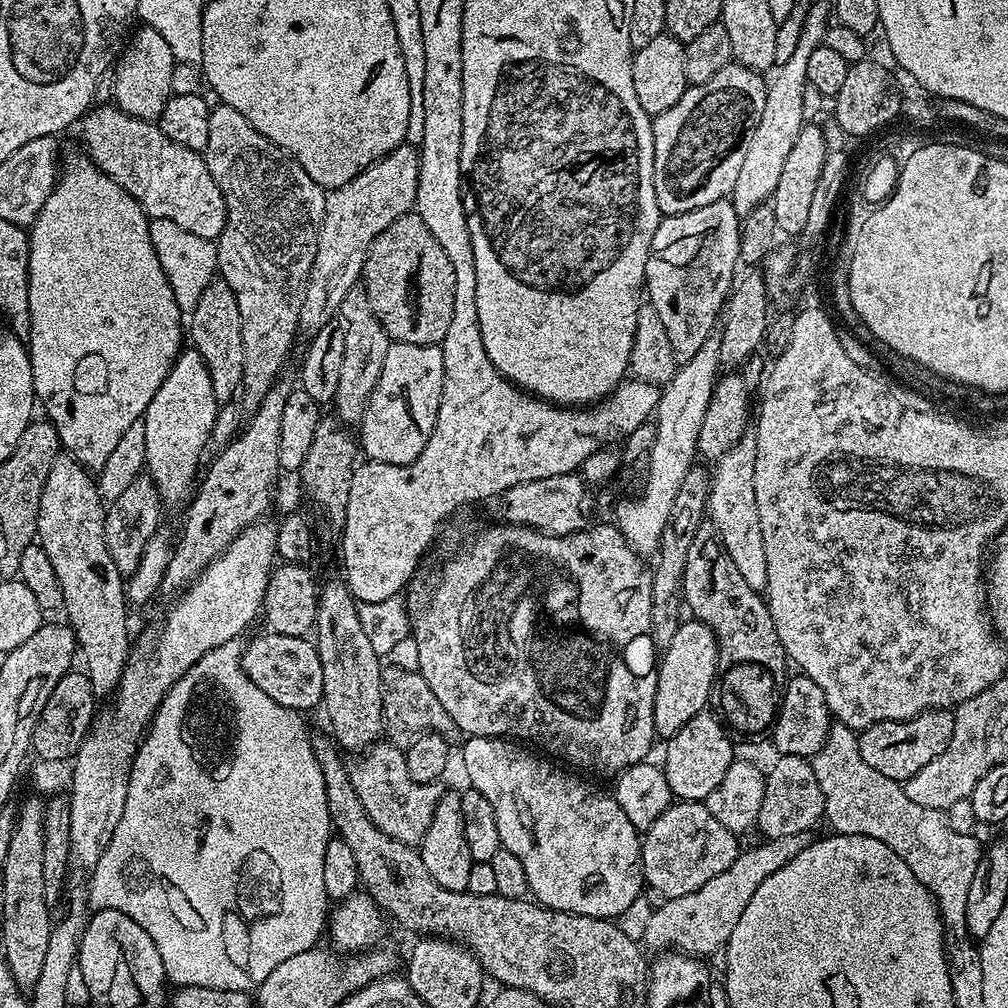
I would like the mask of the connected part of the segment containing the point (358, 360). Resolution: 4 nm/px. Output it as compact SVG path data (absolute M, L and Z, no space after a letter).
M360 286L352 288L350 294L342 298L342 306L338 306L334 323L342 330L343 339L342 371L338 378L334 415L344 424L356 426L364 419L366 406L372 403L372 391L378 382L378 374L382 374L382 362L386 362L390 338L378 322L370 306L370 298Z

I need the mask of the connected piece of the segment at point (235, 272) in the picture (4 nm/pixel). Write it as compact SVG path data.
M217 103L212 108L210 138L206 141L202 155L214 182L218 182L218 190L222 190L222 198L226 202L226 226L222 230L220 239L215 241L216 267L219 279L225 280L230 286L230 290L234 290L234 294L238 298L238 314L242 318L242 382L238 393L238 404L245 413L253 414L262 406L262 398L266 398L266 394L274 387L276 381L281 379L283 372L280 371L283 370L284 363L287 362L288 355L292 352L292 342L296 336L298 337L302 298L306 298L306 286L310 282L310 270L314 266L314 254L318 254L318 234L326 210L326 202L324 201L326 192L318 182L314 182L314 178L310 178L310 174L306 174L306 170L302 170L302 166L294 156L288 155L270 138L258 134L258 130L254 130L254 126L250 126L248 119L229 104Z

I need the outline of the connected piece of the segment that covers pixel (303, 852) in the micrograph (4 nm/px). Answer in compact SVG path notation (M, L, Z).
M236 642L223 644L214 650L210 650L198 663L190 666L190 670L186 670L186 674L182 674L182 678L178 678L178 682L174 682L172 689L164 695L162 702L156 707L152 723L148 725L148 730L144 733L144 738L140 742L136 757L132 760L132 769L128 771L128 789L126 790L126 802L122 806L122 818L118 821L118 826L114 826L114 838L110 838L110 846L106 846L102 858L98 858L96 867L91 869L90 876L92 876L92 881L86 884L86 895L89 909L109 908L110 910L118 910L122 914L126 914L126 918L134 918L134 922L138 922L138 926L142 926L142 930L146 930L146 934L150 934L151 940L154 941L154 946L158 946L158 954L162 954L165 977L171 983L173 980L173 985L210 986L218 990L242 990L243 992L251 993L259 988L262 982L266 982L266 977L270 975L270 970L274 970L279 964L286 962L286 958L291 958L294 954L302 954L302 950L310 950L321 943L320 934L322 936L325 933L326 921L330 916L330 901L322 878L322 861L326 859L326 846L333 835L334 829L330 818L330 810L326 806L326 782L322 782L322 770L318 766L318 758L314 758L312 736L310 731L308 732L307 726L304 725L305 717L293 710L293 708L278 706L278 702L274 702L274 698L262 694L262 690L258 690L258 686L254 686L254 682L250 682L250 678L240 665L241 651L241 645Z

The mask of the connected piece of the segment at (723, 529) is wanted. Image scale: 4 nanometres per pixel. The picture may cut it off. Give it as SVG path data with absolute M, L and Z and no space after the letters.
M745 433L740 437L739 443L720 456L715 463L714 472L711 471L707 515L713 528L717 531L717 537L721 547L727 556L737 567L738 572L749 583L750 588L762 592L767 589L766 582L766 550L762 543L762 524L759 521L758 504L754 493L754 461L757 458L757 442L753 433Z

